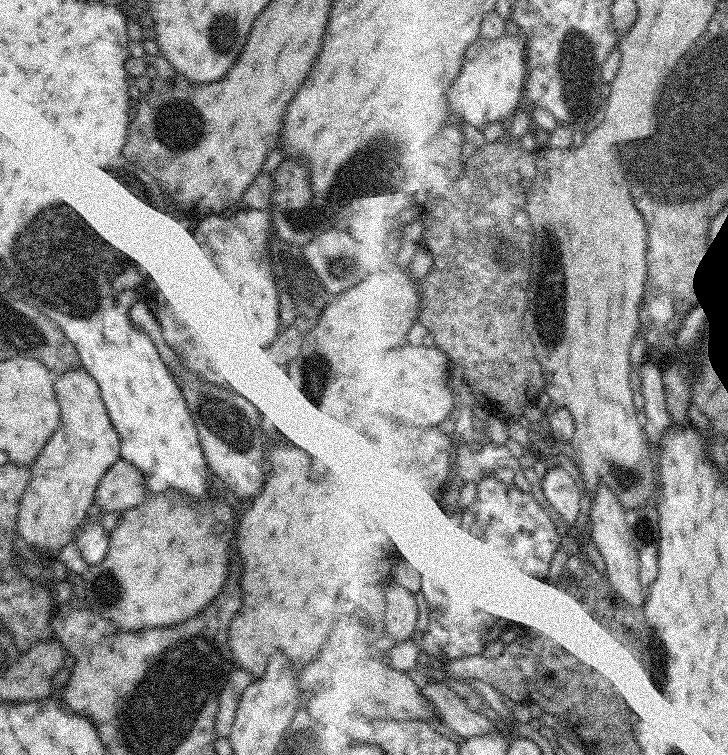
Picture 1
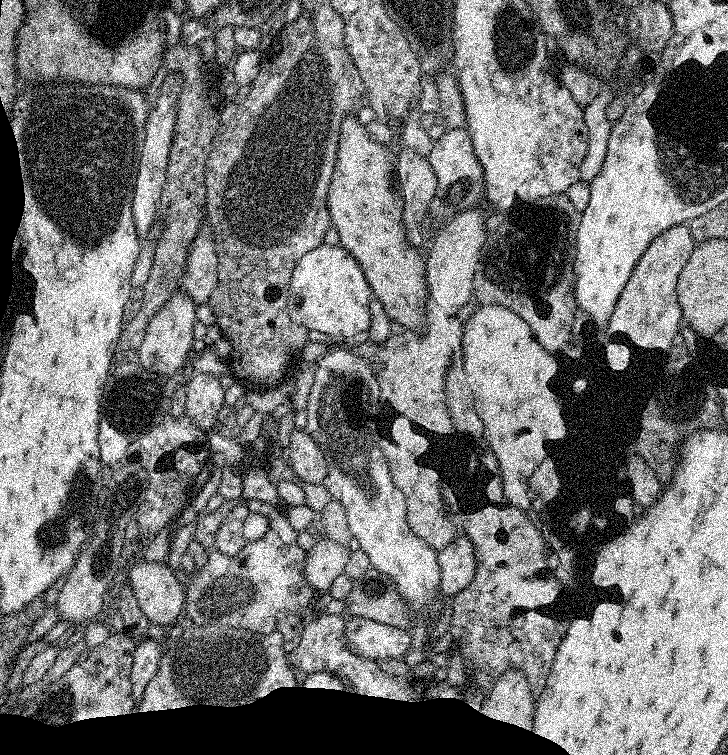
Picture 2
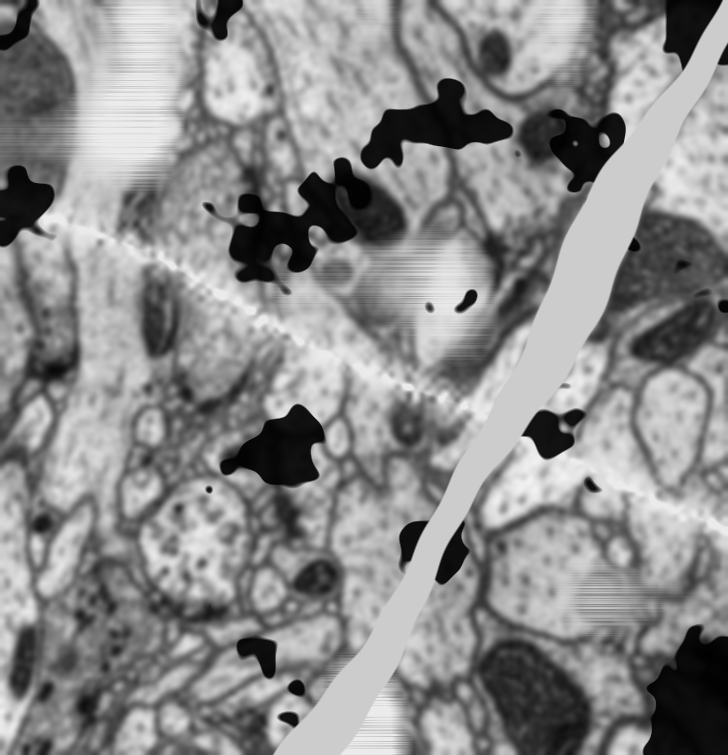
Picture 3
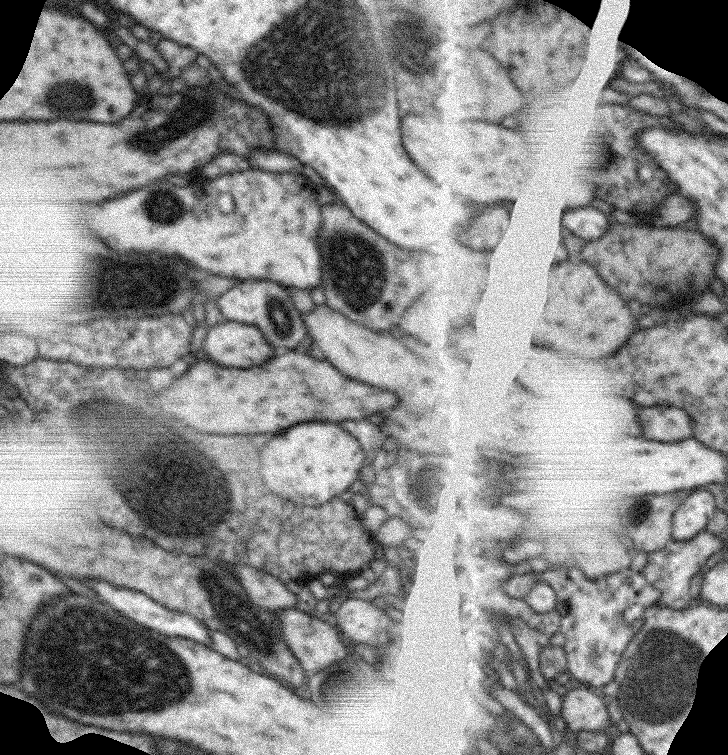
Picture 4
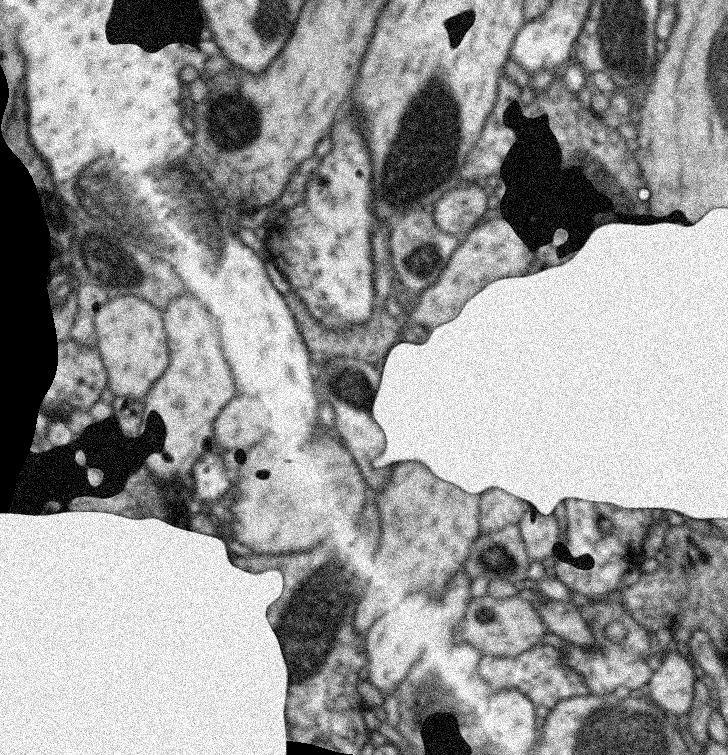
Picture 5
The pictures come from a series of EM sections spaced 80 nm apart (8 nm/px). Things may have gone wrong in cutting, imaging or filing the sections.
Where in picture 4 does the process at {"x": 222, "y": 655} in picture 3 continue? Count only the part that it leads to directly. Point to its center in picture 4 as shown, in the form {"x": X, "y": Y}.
{"x": 648, "y": 519}

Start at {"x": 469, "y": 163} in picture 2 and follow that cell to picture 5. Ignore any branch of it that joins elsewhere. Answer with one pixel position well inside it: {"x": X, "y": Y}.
{"x": 418, "y": 250}

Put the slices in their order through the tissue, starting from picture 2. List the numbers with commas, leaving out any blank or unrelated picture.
2, 4, 5, 1, 3

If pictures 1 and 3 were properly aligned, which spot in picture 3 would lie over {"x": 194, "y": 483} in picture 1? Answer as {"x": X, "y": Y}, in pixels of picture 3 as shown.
{"x": 519, "y": 492}

